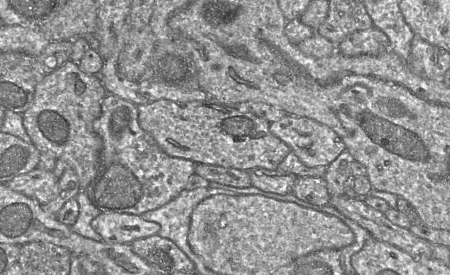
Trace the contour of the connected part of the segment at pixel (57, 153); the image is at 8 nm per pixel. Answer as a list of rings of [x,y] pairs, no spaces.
[[[69,60],[60,68],[45,75],[36,86],[32,105],[22,114],[23,124],[32,143],[40,152],[51,153],[56,160],[67,162],[76,172],[80,190],[84,191],[96,175],[102,139],[93,128],[94,121],[101,115],[102,100],[108,94],[98,75],[83,72],[78,63]]]

